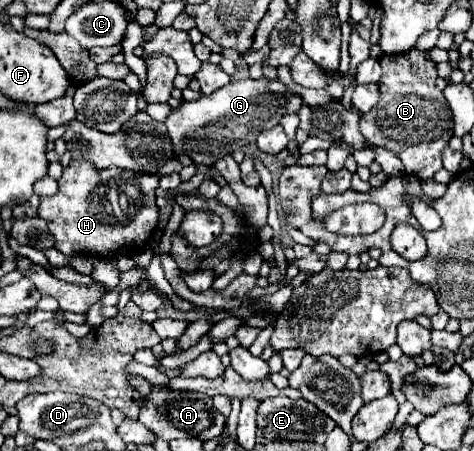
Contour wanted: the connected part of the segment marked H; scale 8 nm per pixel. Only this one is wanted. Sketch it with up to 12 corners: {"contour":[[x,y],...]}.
{"contour":[[72,159],[40,197],[64,255],[144,247],[160,175],[120,169],[120,203],[100,171]]}

